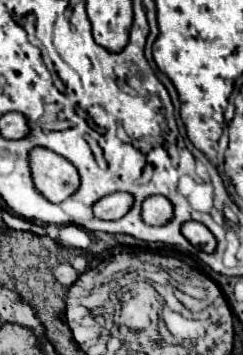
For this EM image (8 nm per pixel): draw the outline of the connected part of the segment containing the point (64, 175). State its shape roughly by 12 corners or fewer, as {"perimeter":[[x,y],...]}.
{"perimeter":[[32,148],[32,182],[60,204],[80,186],[78,170],[48,148]]}

